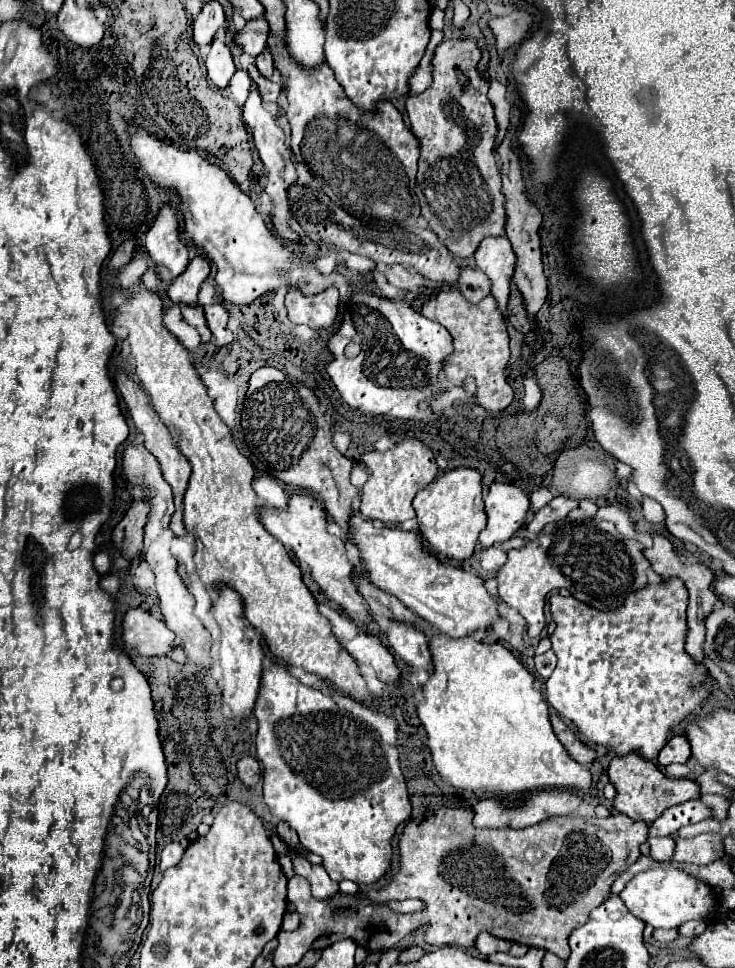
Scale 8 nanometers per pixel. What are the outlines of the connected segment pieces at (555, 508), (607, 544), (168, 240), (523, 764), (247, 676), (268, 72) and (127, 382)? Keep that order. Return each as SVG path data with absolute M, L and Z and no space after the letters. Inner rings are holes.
M554 497L544 509L536 511L534 521L528 523L528 531L538 533L538 531L544 529L544 525L560 521L560 519L566 519L568 513L574 511L574 509L578 509L578 501L568 499L568 497Z
M600 519L566 523L558 525L558 533L550 533L550 537L544 535L522 549L508 551L508 561L496 575L500 599L526 619L532 637L544 629L544 599L552 589L568 589L580 601L596 609L608 609L622 603L630 591L644 587L648 581L650 561L642 555L642 545L624 539L614 523Z
M164 205L158 213L158 217L154 219L144 247L150 253L150 259L156 265L162 265L170 271L170 275L176 279L178 275L182 275L182 271L186 271L190 257L188 257L188 249L182 243L180 235L178 235L178 219L176 219L176 211L170 205Z
M390 623L388 645L410 665L436 671L422 687L424 701L418 703L418 717L428 733L428 747L436 771L454 787L472 791L484 797L516 799L528 791L542 789L574 789L582 797L590 793L592 775L586 767L570 759L568 751L556 739L550 725L550 709L542 693L534 687L534 677L518 663L518 659L500 643L480 643L474 637L450 639L446 635L428 637L416 627L404 623Z
M220 587L216 591L212 605L212 613L216 617L216 623L222 629L220 635L220 663L222 663L222 675L224 675L224 689L222 689L222 703L232 711L232 717L242 721L246 711L254 711L260 685L262 685L262 639L256 629L250 629L250 625L242 617L242 601L240 595L236 595L234 589Z
M264 51L262 55L256 57L256 67L264 77L268 77L268 79L272 77L276 67L274 67L274 57L270 57L270 51Z
M122 369L116 371L114 379L116 379L116 385L118 385L118 389L120 389L120 393L122 393L122 397L124 397L126 405L128 405L128 409L130 409L130 415L132 415L134 425L136 425L138 431L144 435L144 447L158 459L158 463L160 463L160 467L162 467L162 473L164 473L164 479L170 483L170 487L172 487L172 491L174 491L174 505L176 505L176 509L174 509L174 513L172 513L170 529L172 529L172 533L176 533L176 535L184 535L186 531L184 531L184 525L182 525L182 497L184 497L184 491L186 491L188 477L190 477L190 463L188 463L188 459L178 451L176 443L172 441L172 437L170 437L170 433L168 433L168 429L166 429L166 425L158 419L158 415L156 415L154 409L150 407L150 399L148 399L148 395L146 395L146 391L144 391L134 379L130 379L128 373L122 371Z

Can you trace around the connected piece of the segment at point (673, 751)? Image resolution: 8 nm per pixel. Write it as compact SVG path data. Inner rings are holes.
M672 737L660 751L658 763L670 765L670 763L686 763L690 757L690 745L686 737Z

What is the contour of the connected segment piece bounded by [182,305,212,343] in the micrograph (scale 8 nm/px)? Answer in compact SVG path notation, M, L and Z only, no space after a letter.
M182 305L182 315L184 315L184 321L186 321L188 325L192 325L192 327L198 329L198 333L200 333L200 337L202 337L202 343L210 343L210 341L212 341L212 333L210 333L210 329L208 329L208 325L206 325L204 311L202 311L200 305L196 305L196 307L186 307L186 305Z

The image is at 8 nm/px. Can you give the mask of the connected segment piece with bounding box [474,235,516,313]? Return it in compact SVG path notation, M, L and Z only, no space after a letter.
M486 237L480 243L474 259L478 269L490 277L492 297L498 301L498 307L504 313L510 293L508 287L516 271L516 253L512 251L508 237Z

